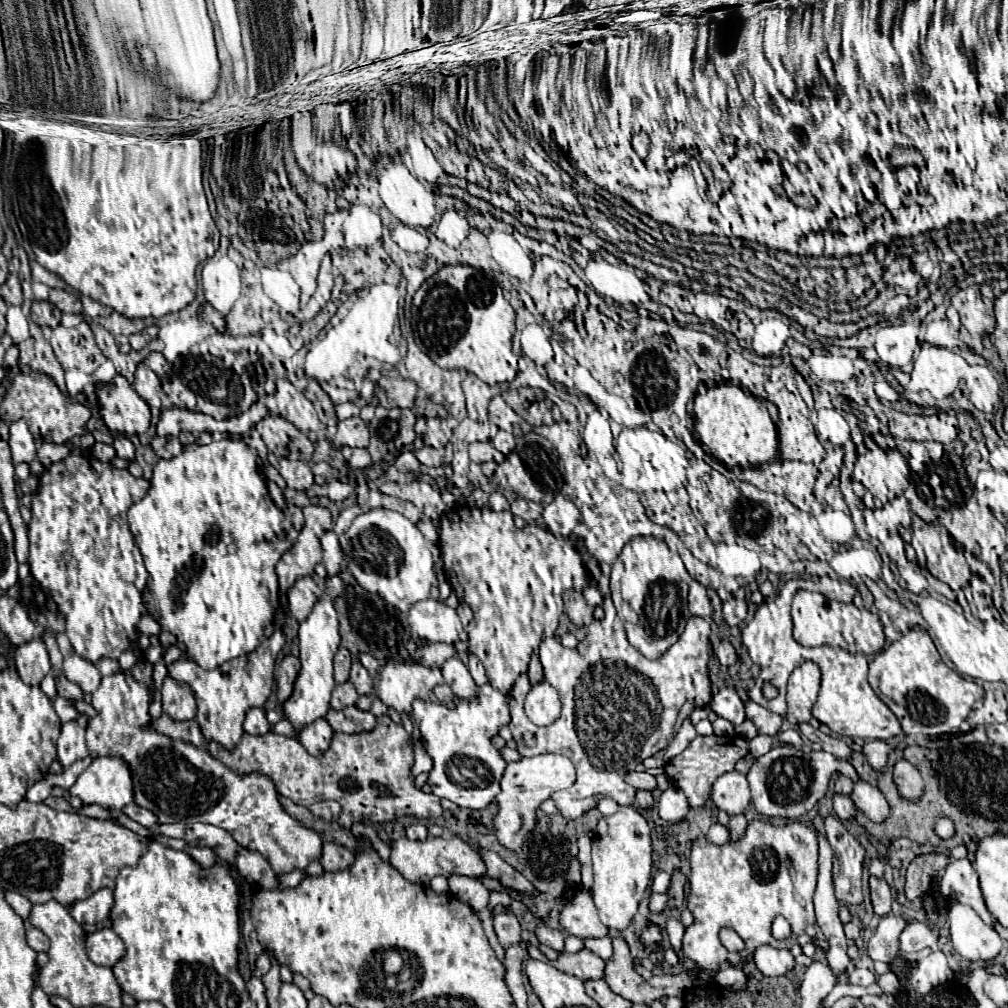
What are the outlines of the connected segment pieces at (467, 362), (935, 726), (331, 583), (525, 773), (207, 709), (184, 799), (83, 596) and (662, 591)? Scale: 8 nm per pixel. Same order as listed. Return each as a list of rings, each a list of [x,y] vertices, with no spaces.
[[[450,264],[440,268],[430,276],[414,294],[414,332],[420,338],[424,352],[444,370],[468,370],[484,380],[488,386],[500,382],[512,382],[518,372],[518,358],[512,352],[512,334],[514,334],[514,310],[504,300],[502,288],[478,268]]]
[[[910,630],[900,640],[886,646],[868,666],[868,682],[876,696],[898,716],[906,734],[958,734],[974,702],[982,700],[984,690],[974,680],[966,680],[950,670],[926,630]]]
[[[328,530],[322,534],[320,544],[324,548],[324,566],[328,570],[328,578],[324,580],[324,598],[312,608],[310,616],[300,624],[300,672],[294,682],[294,690],[290,698],[280,706],[284,718],[294,726],[296,732],[300,732],[304,726],[312,724],[318,718],[324,718],[326,712],[330,710],[330,694],[336,686],[334,676],[332,676],[332,658],[340,646],[340,634],[338,634],[338,616],[332,606],[334,598],[342,594],[342,578],[338,576],[340,564],[342,564],[342,550],[338,544],[338,536]]]
[[[540,754],[532,758],[520,758],[518,762],[508,762],[504,776],[500,780],[502,792],[496,798],[500,812],[494,818],[494,828],[500,844],[510,850],[520,850],[526,834],[530,834],[530,830],[534,828],[538,806],[546,798],[550,798],[552,792],[570,788],[574,784],[574,778],[574,764],[558,754]]]
[[[275,630],[270,638],[265,639],[248,656],[230,660],[214,670],[202,670],[198,664],[194,664],[186,658],[180,658],[180,660],[168,664],[168,676],[174,678],[178,684],[186,684],[194,694],[194,698],[196,698],[196,718],[194,720],[198,722],[206,740],[212,740],[226,750],[234,750],[238,746],[238,742],[244,734],[242,722],[246,718],[246,712],[256,706],[262,708],[272,692],[275,684],[274,666],[282,646],[284,646],[284,633],[282,630]]]
[[[126,672],[104,676],[92,694],[92,706],[98,716],[86,728],[90,756],[114,754],[124,758],[134,780],[134,802],[152,810],[160,824],[204,822],[224,828],[240,846],[260,852],[278,876],[306,868],[320,858],[322,838],[282,810],[270,778],[262,774],[238,776],[210,752],[148,728],[152,718],[148,716],[150,696],[146,684],[136,682]]]
[[[77,448],[73,450],[65,459],[56,464],[52,464],[50,468],[44,470],[44,474],[40,476],[40,484],[38,484],[38,490],[32,494],[32,520],[28,524],[28,538],[30,538],[30,572],[32,576],[40,582],[40,586],[44,590],[48,590],[54,598],[54,602],[58,604],[60,612],[64,614],[66,618],[66,634],[76,650],[78,656],[90,660],[90,662],[96,662],[98,658],[112,658],[116,660],[126,648],[132,648],[134,646],[134,640],[138,640],[134,628],[136,628],[136,622],[140,620],[142,614],[146,614],[146,608],[142,606],[142,590],[148,582],[148,572],[144,568],[144,562],[142,562],[142,554],[134,542],[134,536],[132,532],[128,530],[128,520],[126,520],[126,512],[128,508],[142,500],[148,492],[150,484],[148,480],[144,478],[134,478],[128,470],[118,470],[114,466],[110,466],[108,462],[100,462],[96,458],[90,456],[90,451],[84,448]]]
[[[656,538],[630,540],[612,564],[610,592],[616,612],[626,626],[628,642],[646,658],[660,658],[680,638],[686,620],[690,618],[688,582],[690,576],[682,558]]]

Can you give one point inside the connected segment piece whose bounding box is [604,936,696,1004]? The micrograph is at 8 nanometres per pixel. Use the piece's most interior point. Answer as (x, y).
(622, 978)

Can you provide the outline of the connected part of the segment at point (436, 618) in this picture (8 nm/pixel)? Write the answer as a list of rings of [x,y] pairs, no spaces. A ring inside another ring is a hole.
[[[422,600],[414,604],[408,612],[408,622],[412,634],[426,638],[428,642],[458,642],[466,640],[462,620],[458,612],[442,600]]]

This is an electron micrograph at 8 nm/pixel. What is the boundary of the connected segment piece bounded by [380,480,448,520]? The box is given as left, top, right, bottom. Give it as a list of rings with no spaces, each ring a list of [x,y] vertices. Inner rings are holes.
[[[413,480],[408,484],[398,484],[398,482],[384,482],[380,486],[380,492],[388,496],[396,496],[402,500],[410,500],[428,518],[439,520],[448,508],[442,501],[441,495],[430,484]]]

